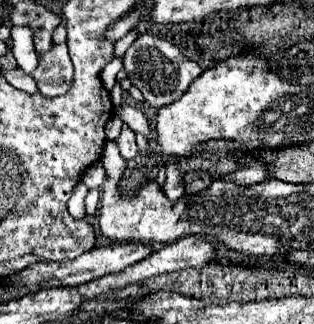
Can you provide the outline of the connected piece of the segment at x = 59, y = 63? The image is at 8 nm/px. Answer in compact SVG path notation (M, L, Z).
M52 44L48 52L38 54L38 66L32 72L32 78L40 94L54 98L68 92L72 84L72 70L68 44Z

